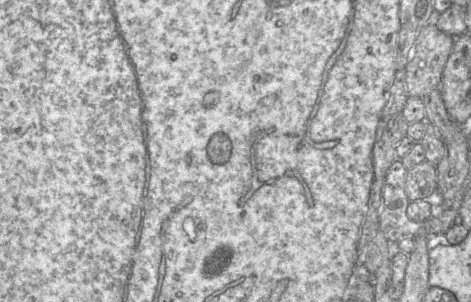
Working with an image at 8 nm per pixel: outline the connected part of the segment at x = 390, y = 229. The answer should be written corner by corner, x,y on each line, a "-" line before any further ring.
396,159
386,173
382,192
379,230
390,243
405,236
443,235
442,223
436,214
425,221
413,221
407,216
409,200
405,193
407,169

